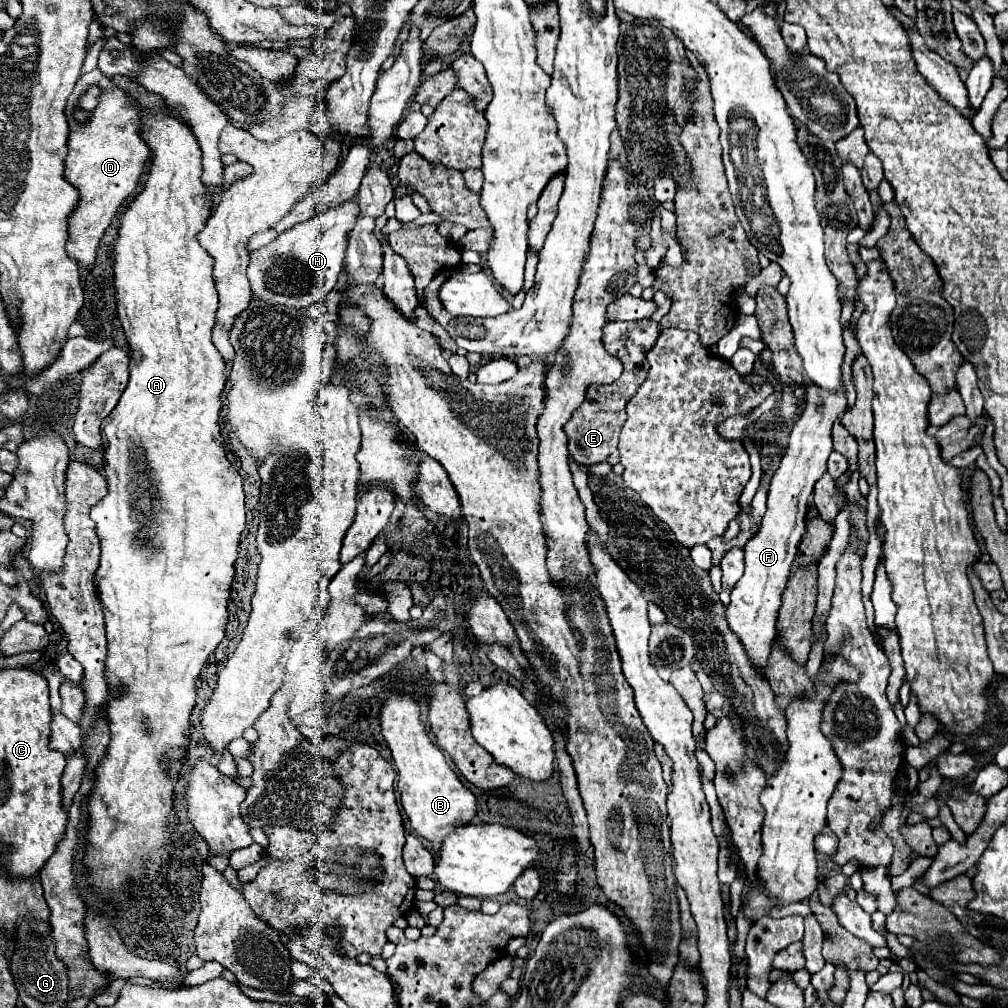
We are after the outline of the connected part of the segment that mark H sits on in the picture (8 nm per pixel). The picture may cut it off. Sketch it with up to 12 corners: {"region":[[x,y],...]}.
{"region":[[357,199],[251,253],[253,295],[323,301],[345,265]]}

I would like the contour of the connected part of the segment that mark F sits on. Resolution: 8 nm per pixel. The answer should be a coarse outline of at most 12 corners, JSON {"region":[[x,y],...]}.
{"region":[[845,391],[805,411],[745,547],[727,621],[757,671],[775,639]]}

